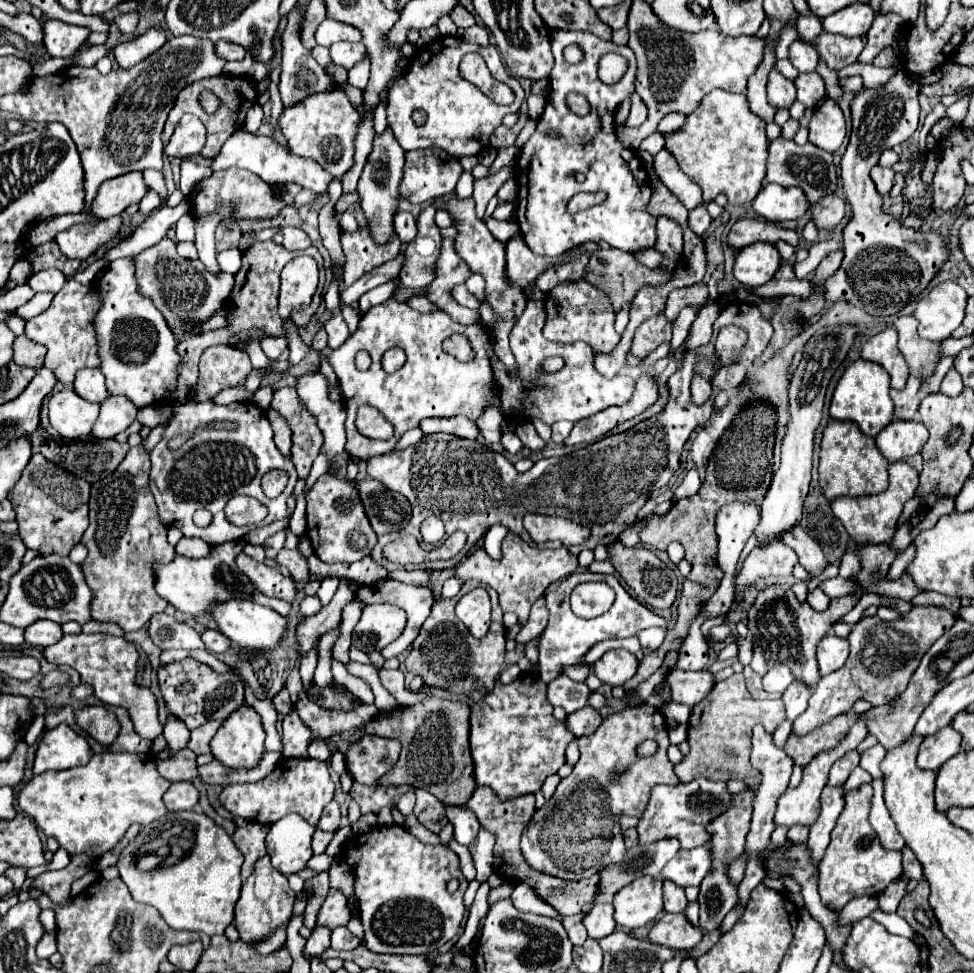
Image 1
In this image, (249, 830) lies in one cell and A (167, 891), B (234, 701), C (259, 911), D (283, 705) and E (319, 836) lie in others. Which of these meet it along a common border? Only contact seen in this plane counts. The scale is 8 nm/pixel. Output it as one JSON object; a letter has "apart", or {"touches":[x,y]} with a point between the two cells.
{"A":{"touches":[243,857]},"B":"apart","C":{"touches":[253,866]},"D":"apart","E":"apart"}

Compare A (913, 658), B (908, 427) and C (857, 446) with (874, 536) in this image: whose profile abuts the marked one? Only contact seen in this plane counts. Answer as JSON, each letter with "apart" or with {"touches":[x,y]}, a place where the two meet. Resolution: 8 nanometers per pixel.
{"A":"apart","B":{"touches":[898,460]},"C":{"touches":[858,495]}}

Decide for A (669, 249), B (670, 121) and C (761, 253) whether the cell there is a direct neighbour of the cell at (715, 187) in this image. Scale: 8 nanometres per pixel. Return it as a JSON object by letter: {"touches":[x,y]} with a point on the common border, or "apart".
{"A":"apart","B":{"touches":[679,128]},"C":"apart"}

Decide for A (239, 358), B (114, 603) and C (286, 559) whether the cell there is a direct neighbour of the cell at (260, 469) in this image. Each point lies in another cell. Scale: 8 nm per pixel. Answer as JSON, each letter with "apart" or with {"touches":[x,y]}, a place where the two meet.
{"A":{"touches":[201,401]},"B":{"touches":[158,515]},"C":"apart"}

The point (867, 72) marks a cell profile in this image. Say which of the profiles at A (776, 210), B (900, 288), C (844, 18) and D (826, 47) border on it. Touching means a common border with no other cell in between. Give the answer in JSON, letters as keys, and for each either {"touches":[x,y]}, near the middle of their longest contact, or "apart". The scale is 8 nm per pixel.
{"A":"apart","B":{"touches":[884,85]},"C":"apart","D":{"touches":[847,65]}}

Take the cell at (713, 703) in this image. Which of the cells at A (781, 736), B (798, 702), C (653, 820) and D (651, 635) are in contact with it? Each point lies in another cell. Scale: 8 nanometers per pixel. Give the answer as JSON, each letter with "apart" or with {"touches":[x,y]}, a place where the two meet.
{"A":{"touches":[778,726]},"B":{"touches":[784,706]},"C":{"touches":[704,778]},"D":"apart"}

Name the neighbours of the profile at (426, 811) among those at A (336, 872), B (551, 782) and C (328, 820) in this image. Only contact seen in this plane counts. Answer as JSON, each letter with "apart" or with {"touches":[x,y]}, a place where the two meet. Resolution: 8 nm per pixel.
{"A":"apart","B":"apart","C":"apart"}

